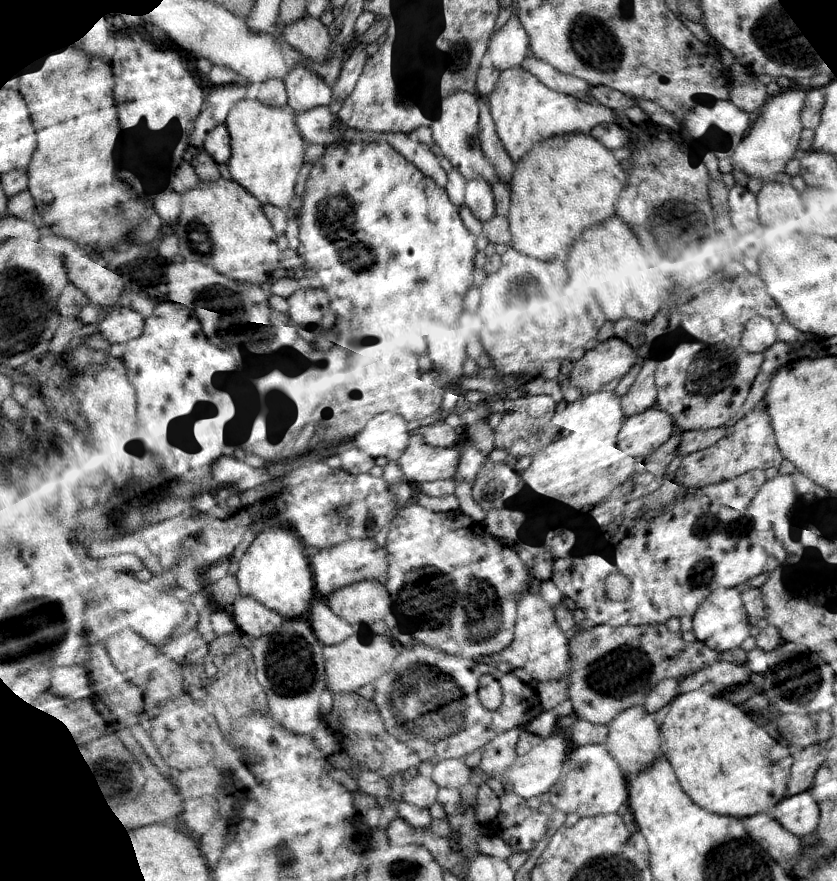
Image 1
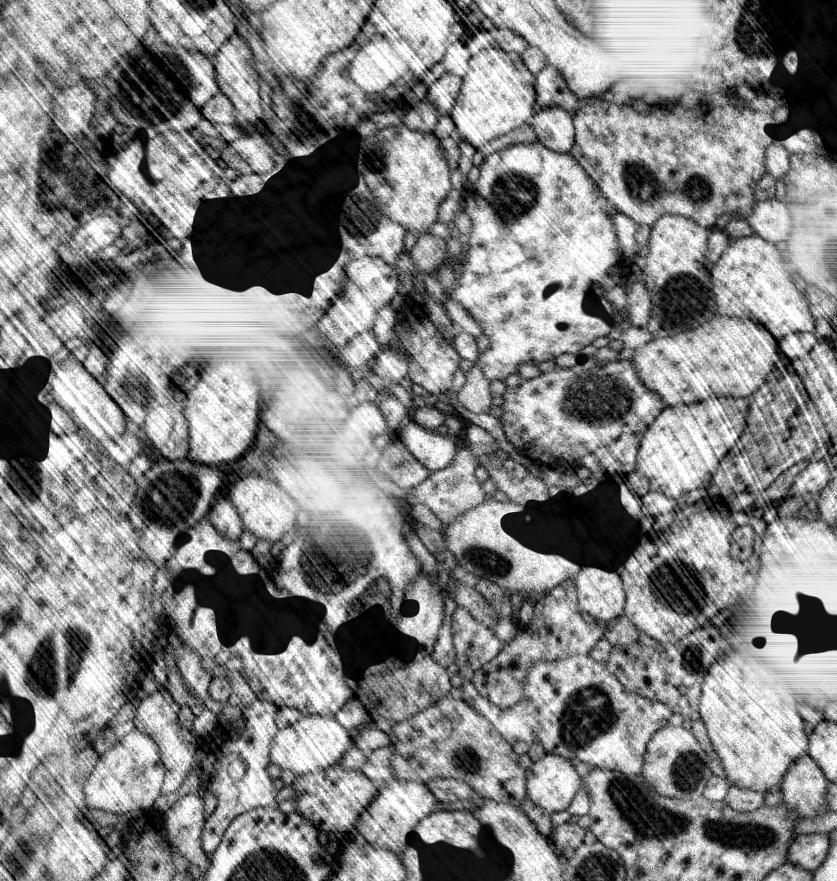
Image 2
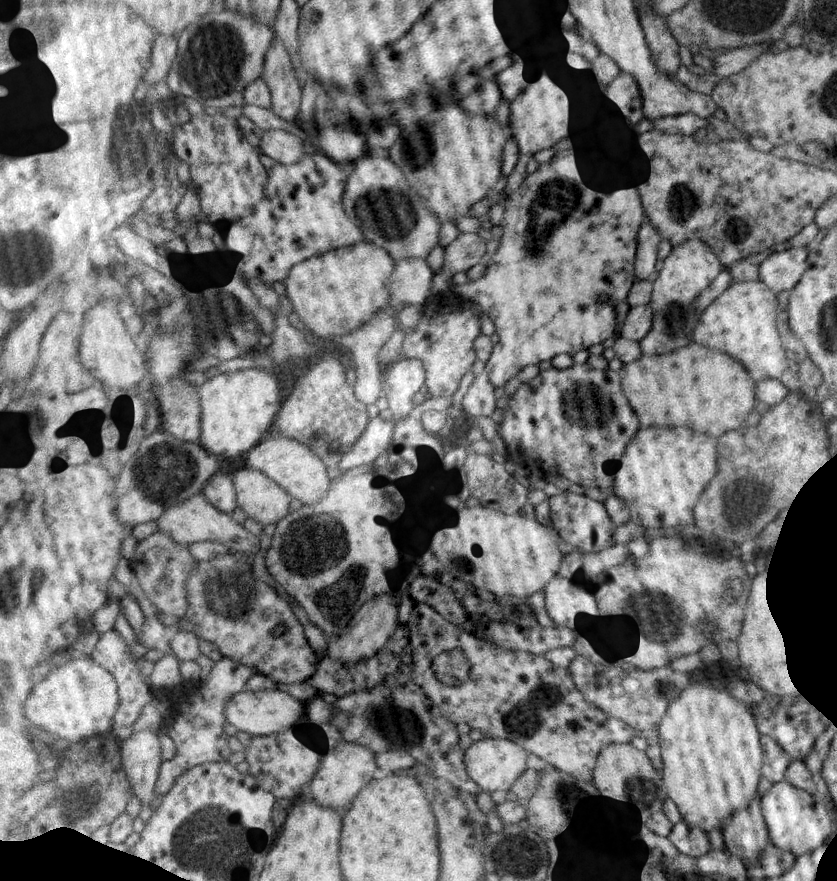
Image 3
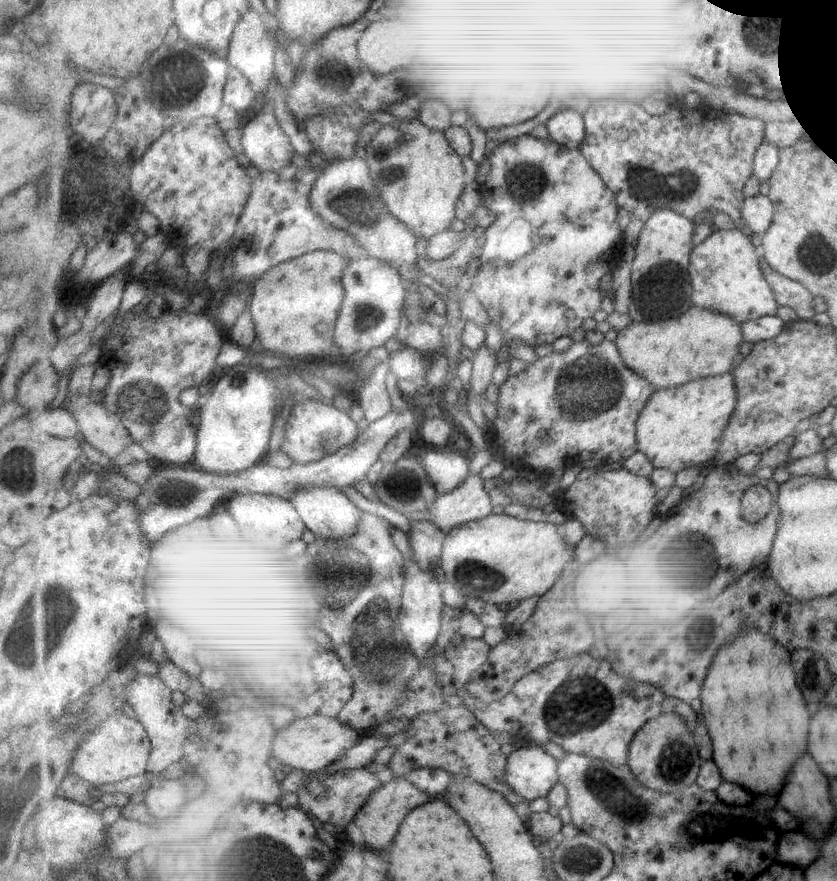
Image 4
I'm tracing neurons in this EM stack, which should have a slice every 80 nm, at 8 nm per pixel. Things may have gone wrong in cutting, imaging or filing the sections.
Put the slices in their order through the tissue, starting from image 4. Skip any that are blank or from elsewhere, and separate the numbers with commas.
4, 2, 3, 1

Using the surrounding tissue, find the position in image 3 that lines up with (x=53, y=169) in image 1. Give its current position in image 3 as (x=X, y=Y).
(x=332, y=8)

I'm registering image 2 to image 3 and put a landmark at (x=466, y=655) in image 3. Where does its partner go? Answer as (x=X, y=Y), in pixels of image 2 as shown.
(x=512, y=667)

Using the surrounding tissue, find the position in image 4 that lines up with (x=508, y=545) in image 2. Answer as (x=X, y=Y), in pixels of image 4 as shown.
(x=504, y=560)

